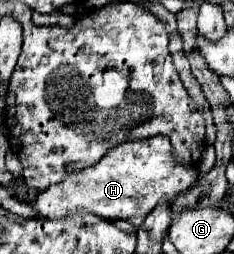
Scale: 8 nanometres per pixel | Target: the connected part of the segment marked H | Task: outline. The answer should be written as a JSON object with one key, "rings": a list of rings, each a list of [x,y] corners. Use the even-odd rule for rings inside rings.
{"rings":[[[155,135],[149,139],[125,141],[111,147],[95,165],[71,171],[63,177],[61,183],[49,185],[43,191],[35,193],[31,207],[45,219],[61,219],[71,213],[93,213],[103,219],[129,219],[135,225],[141,225],[147,211],[151,211],[163,197],[169,201],[181,191],[189,189],[197,181],[197,169],[185,167],[171,157],[169,139]]]}

